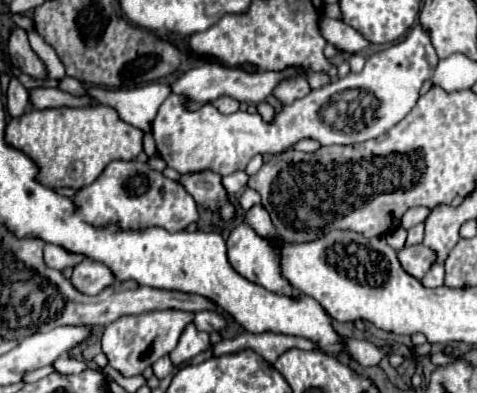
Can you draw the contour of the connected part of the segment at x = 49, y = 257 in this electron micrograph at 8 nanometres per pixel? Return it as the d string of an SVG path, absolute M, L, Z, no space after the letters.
M44 246L44 262L54 270L64 272L66 268L74 268L82 260L86 260L82 258L82 254L70 254L70 250L62 250L62 246Z

